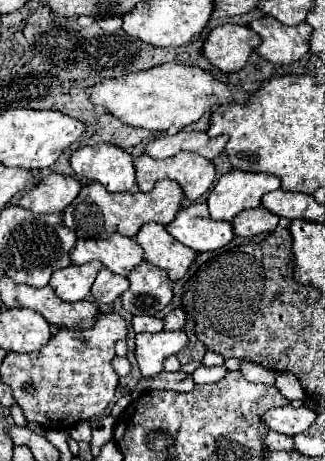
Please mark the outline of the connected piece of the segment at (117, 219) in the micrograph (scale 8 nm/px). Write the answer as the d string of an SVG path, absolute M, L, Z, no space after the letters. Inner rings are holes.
M162 180L156 184L154 192L108 192L102 184L92 182L82 188L78 200L70 204L64 212L64 224L76 232L78 238L110 238L112 234L122 234L128 238L134 238L142 224L156 222L162 226L168 226L176 212L180 210L180 200L184 192L178 182L174 180Z

